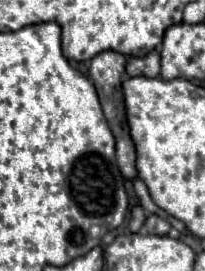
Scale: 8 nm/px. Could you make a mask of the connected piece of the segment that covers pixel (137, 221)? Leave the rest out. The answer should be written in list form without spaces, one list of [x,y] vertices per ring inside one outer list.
[[[136,204],[136,206],[132,208],[132,216],[130,216],[130,224],[128,224],[130,232],[138,232],[138,230],[142,228],[144,220],[146,220],[146,212],[144,212],[144,208],[142,208],[140,204]]]

